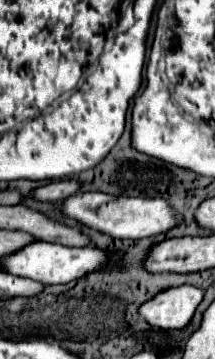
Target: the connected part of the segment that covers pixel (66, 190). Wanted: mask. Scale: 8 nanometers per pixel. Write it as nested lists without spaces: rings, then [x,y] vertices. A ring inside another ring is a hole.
[[[55,181],[55,183],[47,183],[43,187],[37,187],[33,189],[33,199],[35,201],[59,201],[59,199],[65,199],[73,193],[79,191],[79,183],[77,181]]]

